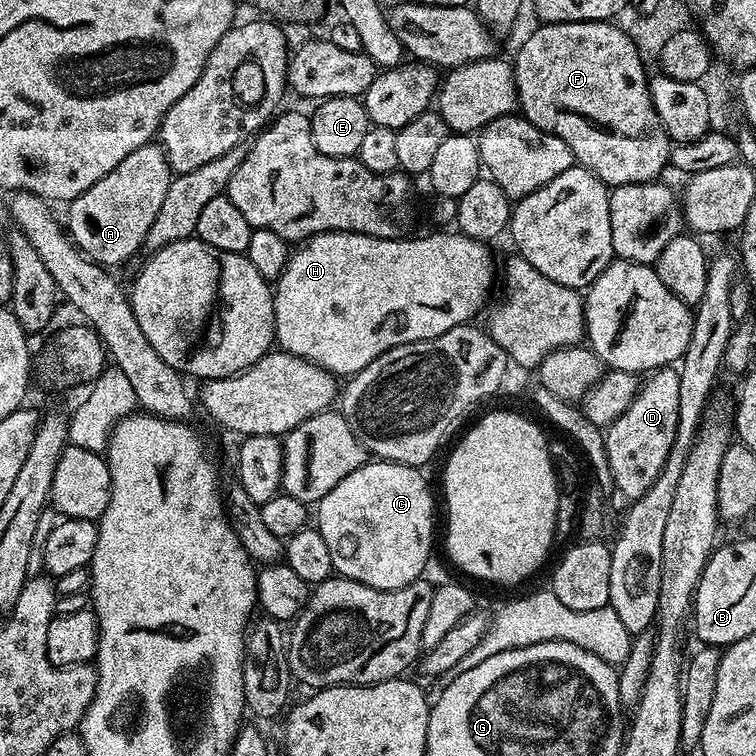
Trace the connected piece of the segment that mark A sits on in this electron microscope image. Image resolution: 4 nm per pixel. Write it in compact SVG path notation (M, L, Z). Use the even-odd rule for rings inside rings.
M149 142L138 146L134 154L126 154L126 158L122 158L122 162L118 162L118 166L114 166L114 170L106 174L106 178L94 182L90 190L86 190L67 205L66 231L73 245L92 263L109 270L115 269L115 264L126 263L136 251L145 247L144 239L150 231L150 226L154 226L154 218L158 218L158 210L162 210L162 201L166 199L166 190L170 190L173 175L164 149L159 143Z

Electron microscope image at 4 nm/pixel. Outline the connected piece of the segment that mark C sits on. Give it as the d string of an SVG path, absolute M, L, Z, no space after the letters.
M373 459L354 470L354 474L346 474L346 478L315 505L315 527L320 529L322 538L326 538L333 569L344 579L389 592L425 575L424 567L432 552L432 492L420 472L423 471L419 467L410 464Z

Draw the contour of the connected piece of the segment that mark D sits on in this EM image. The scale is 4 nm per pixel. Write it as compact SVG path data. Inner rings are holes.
M675 367L658 368L643 381L640 393L630 402L626 414L622 414L608 425L604 432L604 445L606 446L606 458L610 462L610 474L615 491L628 496L629 501L637 500L662 474L662 466L670 454L670 446L674 446L674 438L678 430L678 378L679 371Z

